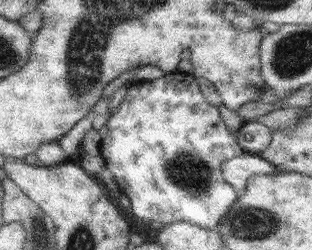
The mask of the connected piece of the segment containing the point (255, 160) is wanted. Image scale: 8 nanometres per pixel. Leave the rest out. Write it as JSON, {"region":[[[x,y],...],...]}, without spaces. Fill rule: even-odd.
{"region":[[[245,153],[235,158],[225,160],[221,164],[221,172],[227,181],[239,194],[245,192],[249,178],[255,175],[272,175],[279,172],[272,162],[267,162],[258,154]]]}

